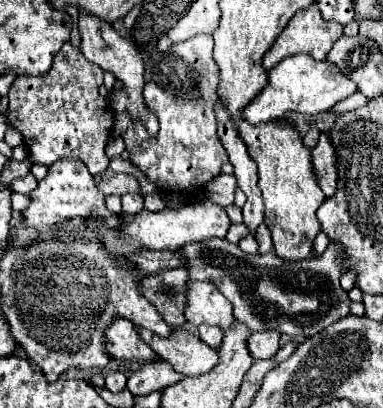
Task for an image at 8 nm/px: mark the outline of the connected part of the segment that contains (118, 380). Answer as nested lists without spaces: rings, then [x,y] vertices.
[[[108,372],[106,374],[106,388],[110,392],[120,392],[126,386],[126,376],[122,372]]]

